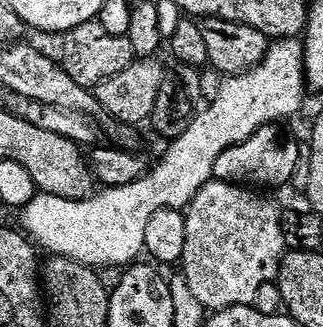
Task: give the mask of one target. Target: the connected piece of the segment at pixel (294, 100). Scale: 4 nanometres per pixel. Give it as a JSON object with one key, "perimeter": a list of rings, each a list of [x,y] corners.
{"perimeter":[[[297,39],[274,40],[269,46],[267,55],[255,68],[248,69],[245,73],[234,73],[226,76],[222,81],[225,82],[222,83],[221,90],[217,93],[217,98],[215,98],[210,105],[208,102],[208,104],[198,112],[197,116],[193,118],[191,127],[189,127],[183,135],[179,135],[174,141],[168,142],[167,148],[169,148],[169,150],[165,153],[165,162],[163,162],[158,169],[150,168],[145,176],[140,177],[135,183],[127,183],[127,187],[115,187],[114,189],[102,188],[100,191],[94,192],[93,196],[83,199],[82,201],[59,199],[55,195],[47,195],[46,193],[38,192],[37,197],[31,199],[31,203],[27,203],[25,208],[20,210],[19,217],[21,217],[22,225],[20,225],[20,228],[24,230],[42,250],[45,248],[47,251],[46,254],[66,257],[72,261],[77,261],[80,265],[92,265],[94,267],[102,267],[101,265],[121,265],[120,267],[128,267],[134,264],[134,262],[140,258],[137,256],[142,256],[142,254],[145,253],[145,232],[147,231],[147,223],[151,223],[151,215],[155,215],[155,211],[163,211],[164,209],[184,210],[193,201],[193,196],[196,195],[208,181],[214,180],[213,168],[215,167],[215,159],[219,159],[219,155],[223,155],[223,151],[227,151],[231,147],[243,143],[256,129],[262,129],[263,126],[274,123],[285,123],[288,117],[293,117],[300,111],[301,104],[305,101],[305,93],[307,94],[307,82],[305,80],[305,46]]]}

